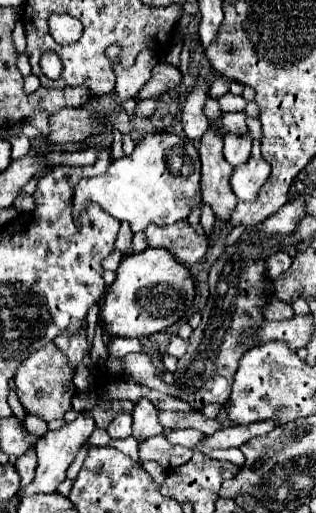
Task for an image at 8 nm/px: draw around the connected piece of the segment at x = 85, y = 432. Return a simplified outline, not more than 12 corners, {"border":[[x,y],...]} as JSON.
{"border":[[91,413],[47,431],[35,479],[17,497],[55,493],[77,449],[93,433]]}

